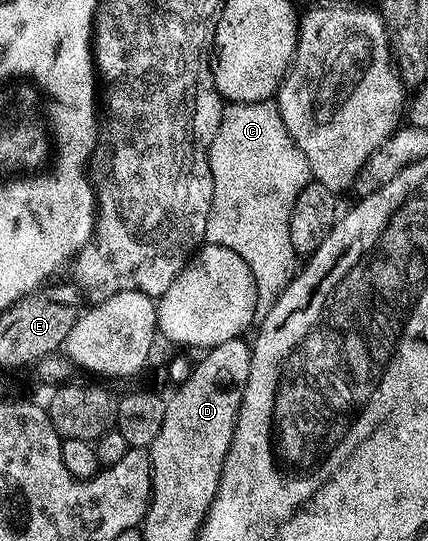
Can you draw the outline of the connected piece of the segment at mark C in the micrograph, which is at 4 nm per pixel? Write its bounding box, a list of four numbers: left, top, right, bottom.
[205,98,311,322]

